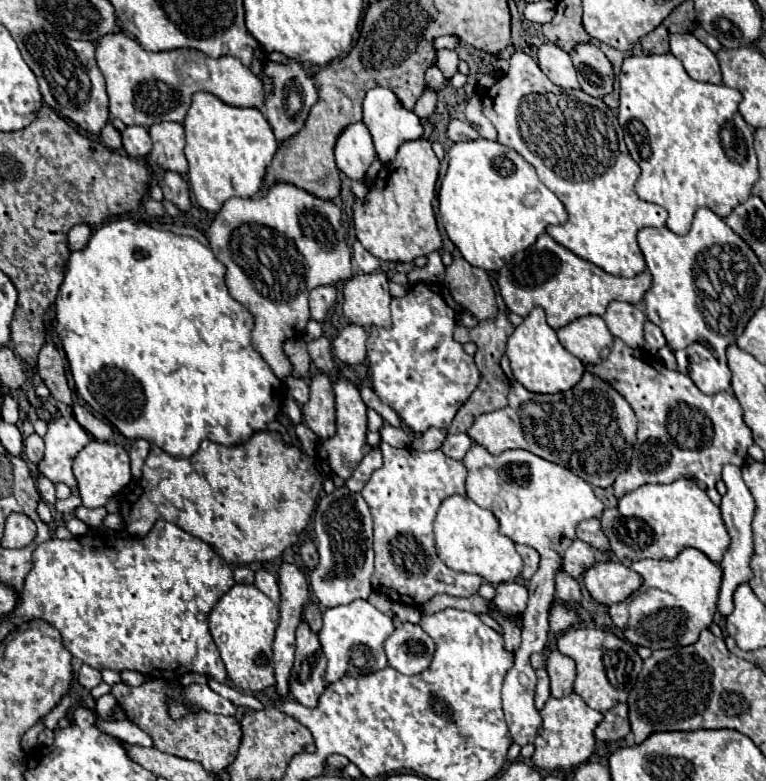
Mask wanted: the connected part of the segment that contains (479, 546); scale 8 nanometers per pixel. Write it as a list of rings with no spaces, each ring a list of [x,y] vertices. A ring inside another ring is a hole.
[[[452,495],[442,503],[434,521],[434,537],[438,557],[454,571],[476,573],[492,585],[514,581],[522,571],[522,557],[516,551],[516,543],[500,533],[496,515],[466,495]]]

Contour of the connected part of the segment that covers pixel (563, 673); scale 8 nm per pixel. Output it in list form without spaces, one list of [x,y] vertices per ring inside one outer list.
[[[554,649],[548,655],[546,671],[550,675],[552,697],[564,697],[564,695],[572,693],[572,683],[574,683],[574,677],[576,677],[574,659],[570,659],[568,655],[564,655],[558,649]]]

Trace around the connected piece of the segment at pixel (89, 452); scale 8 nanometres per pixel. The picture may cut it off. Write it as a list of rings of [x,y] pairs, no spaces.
[[[92,439],[74,459],[74,475],[78,479],[78,489],[82,497],[82,505],[86,507],[100,507],[106,505],[108,499],[118,493],[124,485],[130,483],[132,473],[130,473],[130,459],[128,451],[122,445],[116,443],[106,443]]]

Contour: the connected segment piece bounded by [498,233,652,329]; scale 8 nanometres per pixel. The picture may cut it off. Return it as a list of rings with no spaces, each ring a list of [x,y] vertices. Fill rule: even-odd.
[[[542,233],[538,241],[526,251],[516,253],[512,261],[500,269],[498,277],[500,295],[508,311],[526,317],[534,307],[540,305],[544,307],[548,325],[552,329],[560,329],[584,315],[604,315],[610,301],[626,301],[632,305],[640,303],[650,283],[652,275],[648,275],[648,271],[632,279],[610,275],[594,263],[574,255],[564,245],[556,243],[548,233]]]

